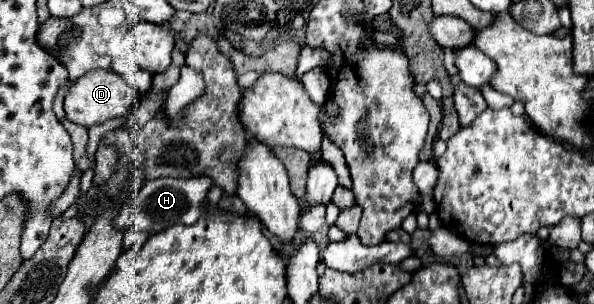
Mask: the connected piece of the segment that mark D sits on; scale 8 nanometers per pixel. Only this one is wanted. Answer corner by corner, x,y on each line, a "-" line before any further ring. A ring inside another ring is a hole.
90,70
82,78
72,82
72,86
68,88
68,92
64,96
64,110
66,110
66,118
70,122
90,128
104,120
110,120
116,116
126,116
130,106
134,104
134,100
136,100
136,92
116,72

